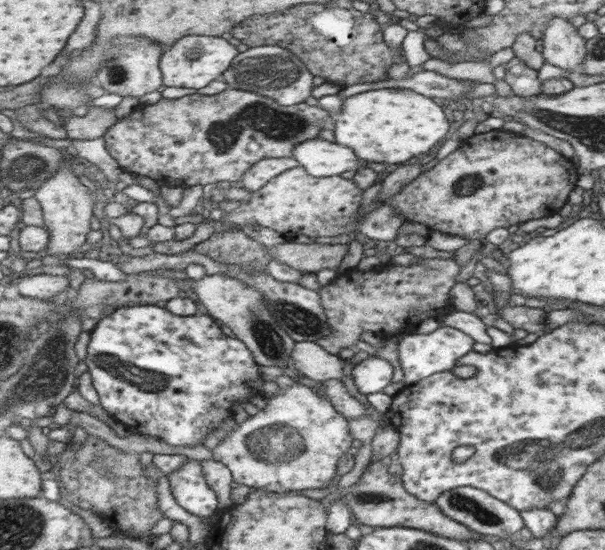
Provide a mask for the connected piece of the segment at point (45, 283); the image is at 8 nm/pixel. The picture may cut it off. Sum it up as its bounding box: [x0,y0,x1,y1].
[16,270,70,299]

